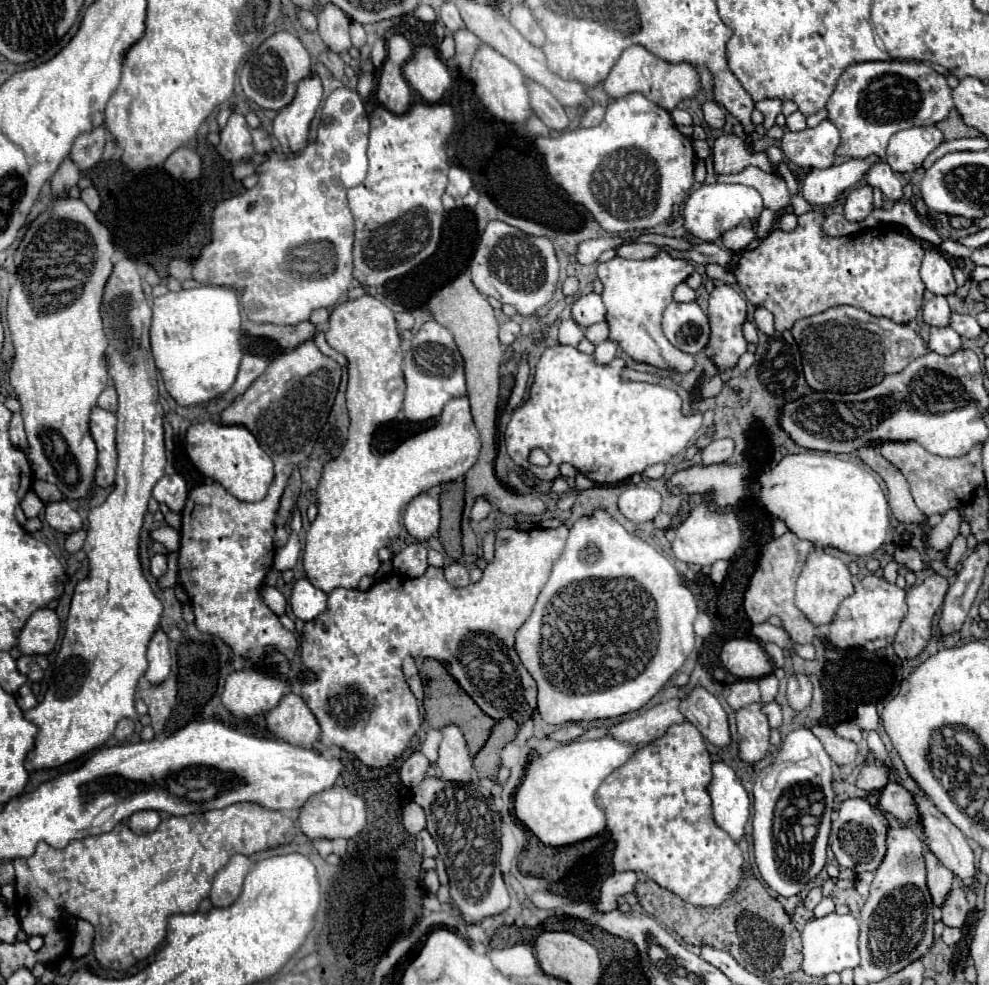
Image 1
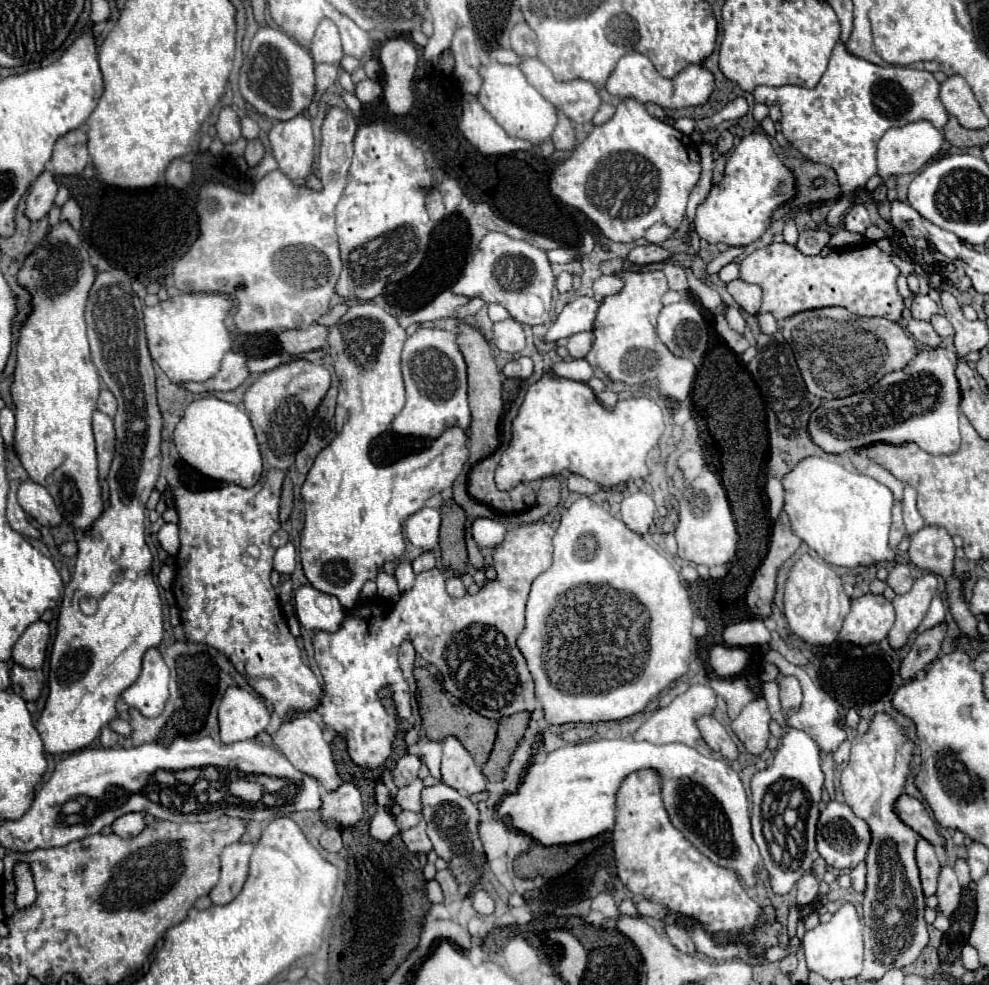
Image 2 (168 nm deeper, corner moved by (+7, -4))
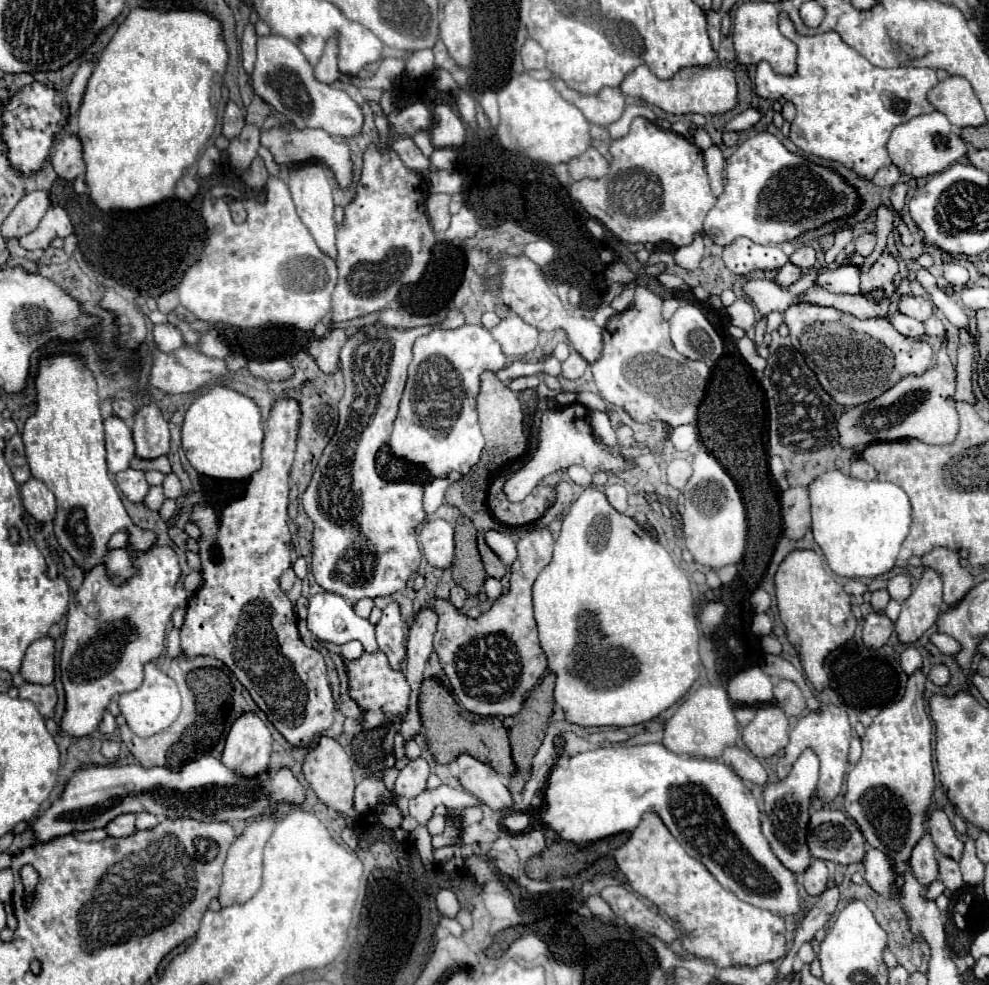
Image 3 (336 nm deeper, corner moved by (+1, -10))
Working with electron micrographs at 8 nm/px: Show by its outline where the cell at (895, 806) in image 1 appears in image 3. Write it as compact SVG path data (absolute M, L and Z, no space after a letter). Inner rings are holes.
M939 809L933 811L927 825L929 825L931 837L933 837L933 843L937 845L937 849L943 855L959 861L961 855L963 855L963 841L957 837L957 833L955 833L951 821L947 819L947 815L943 811L939 811Z

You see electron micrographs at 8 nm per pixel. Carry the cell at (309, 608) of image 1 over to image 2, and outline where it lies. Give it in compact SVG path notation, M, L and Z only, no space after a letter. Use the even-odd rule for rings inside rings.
M301 585L295 589L295 613L305 629L337 631L343 617L343 605L333 595L321 593L311 585Z

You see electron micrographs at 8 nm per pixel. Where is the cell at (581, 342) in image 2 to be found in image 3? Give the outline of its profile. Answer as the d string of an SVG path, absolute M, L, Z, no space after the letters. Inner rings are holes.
M571 351L571 355L567 357L567 361L561 367L561 377L565 377L565 379L579 379L585 373L585 369L587 369L587 361L579 353Z

